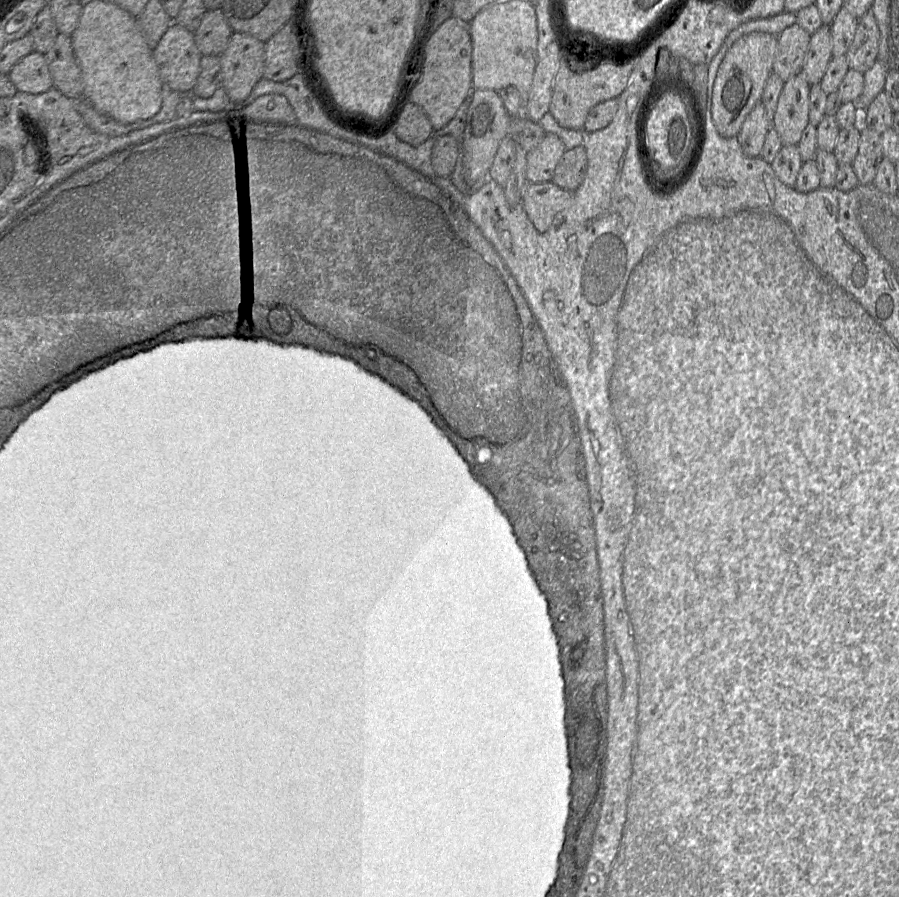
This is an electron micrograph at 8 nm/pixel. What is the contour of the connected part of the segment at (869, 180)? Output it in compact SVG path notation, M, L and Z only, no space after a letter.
M861 125L859 150L852 163L860 184L873 184L883 158L881 133L870 127L862 127Z

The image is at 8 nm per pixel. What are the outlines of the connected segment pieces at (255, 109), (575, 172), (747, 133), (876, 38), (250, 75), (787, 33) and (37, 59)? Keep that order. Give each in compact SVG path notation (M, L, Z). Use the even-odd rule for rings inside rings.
M279 94L260 96L239 112L193 111L192 113L238 114L238 118L225 118L220 121L297 124L297 117L292 106L285 96Z
M584 145L566 149L556 165L551 181L561 189L574 192L585 178L587 163Z
M758 100L747 115L737 136L743 152L749 157L761 157L771 122L762 100Z
M872 10L859 20L854 39L846 53L848 66L865 73L876 62L880 44L880 31Z
M232 33L220 57L221 86L233 102L244 101L264 76L265 43Z
M798 23L786 27L777 36L772 71L784 82L801 71L809 41L810 34Z
M37 51L31 52L18 61L8 77L20 92L40 94L53 87L46 57Z

